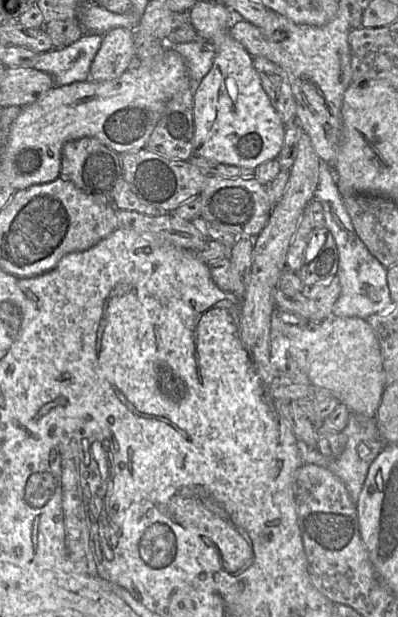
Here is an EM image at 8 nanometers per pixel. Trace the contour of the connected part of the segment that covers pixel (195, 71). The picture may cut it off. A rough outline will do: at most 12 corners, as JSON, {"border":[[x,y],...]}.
{"border":[[204,39],[169,45],[191,82],[206,76],[216,47]]}

